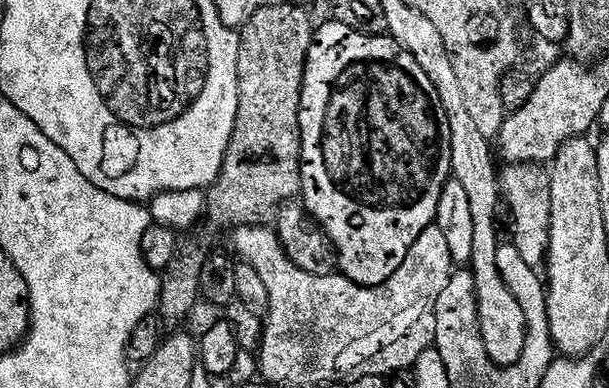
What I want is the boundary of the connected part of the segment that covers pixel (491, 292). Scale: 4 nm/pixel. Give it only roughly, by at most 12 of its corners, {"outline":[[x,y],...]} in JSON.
{"outline":[[478,245],[476,305],[495,364],[530,344],[524,305]]}

